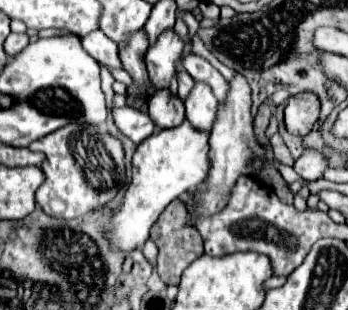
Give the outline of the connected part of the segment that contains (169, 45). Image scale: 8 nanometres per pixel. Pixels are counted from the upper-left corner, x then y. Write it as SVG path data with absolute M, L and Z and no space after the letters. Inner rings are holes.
M172 30L160 34L162 38L146 52L146 68L150 74L150 82L154 90L170 88L172 78L176 76L176 62L182 56L182 38L178 38Z

